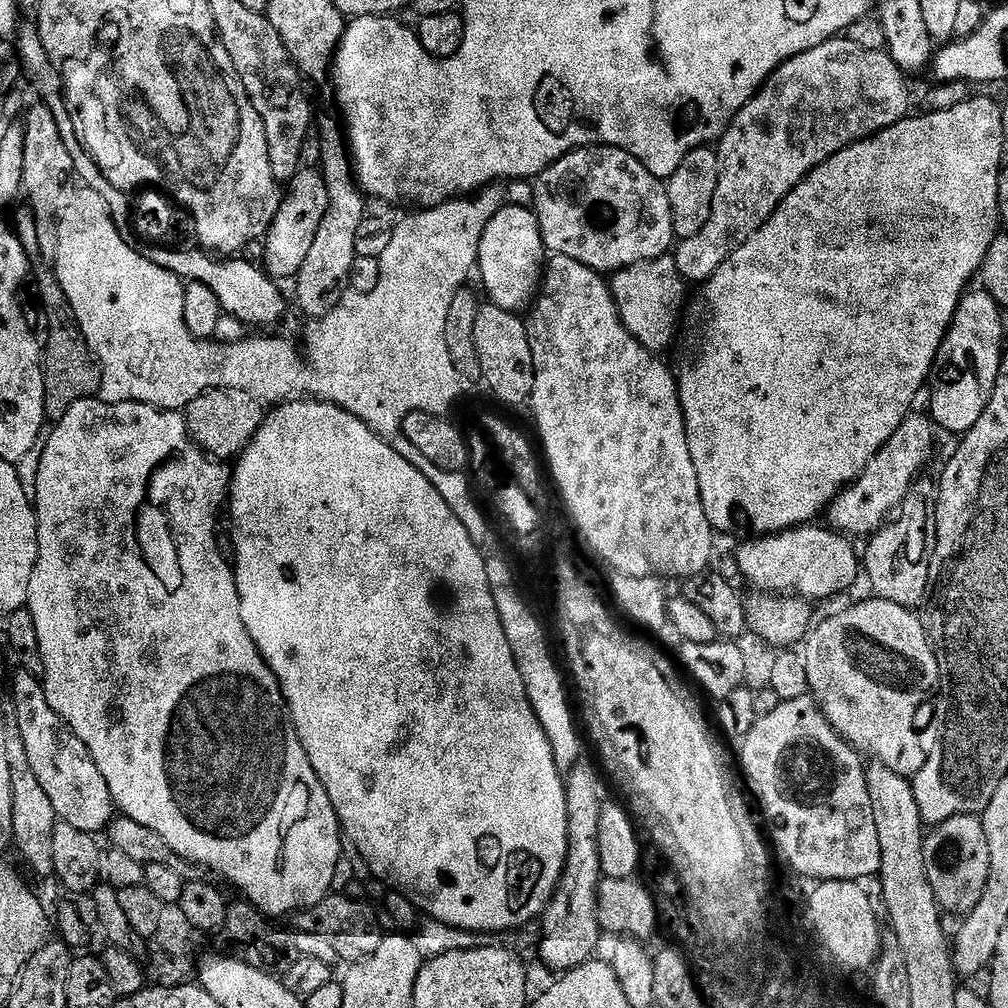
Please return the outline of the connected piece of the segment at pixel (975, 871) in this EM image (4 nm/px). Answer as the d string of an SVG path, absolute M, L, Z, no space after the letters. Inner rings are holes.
M955 816L935 825L924 837L924 861L926 878L930 878L930 890L934 890L934 898L940 903L941 909L945 913L953 912L957 918L967 916L974 906L978 906L990 878L990 842L986 842L983 819L980 816Z

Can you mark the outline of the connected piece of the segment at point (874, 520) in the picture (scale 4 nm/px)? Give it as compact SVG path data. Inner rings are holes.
M909 414L904 419L902 426L894 430L894 438L890 438L890 442L886 442L882 450L878 450L878 454L866 466L864 473L843 492L839 492L836 499L828 505L827 523L836 532L849 538L871 537L872 533L884 527L889 517L899 509L913 484L921 479L923 472L920 471L932 460L932 447L936 444L937 429L927 415L916 415Z

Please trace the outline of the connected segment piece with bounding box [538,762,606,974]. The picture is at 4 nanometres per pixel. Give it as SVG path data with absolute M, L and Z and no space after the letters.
M581 762L571 769L564 789L566 790L566 810L568 811L568 853L564 859L564 872L560 875L556 892L544 910L542 917L544 925L540 928L544 937L541 940L539 937L538 940L538 952L540 948L540 956L544 959L545 966L553 968L556 974L563 974L587 964L597 955L596 947L600 944L600 936L602 937L598 918L598 894L602 879L602 858L598 852L598 822L602 822L602 810L606 803L604 788L600 785L599 774L587 762Z

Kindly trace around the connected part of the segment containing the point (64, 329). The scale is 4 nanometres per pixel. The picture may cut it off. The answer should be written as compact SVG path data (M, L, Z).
M59 290L59 292L48 292L48 297L42 300L42 307L44 307L44 312L48 315L48 344L46 340L46 347L42 352L42 359L44 362L44 414L45 417L49 421L55 422L66 414L66 410L70 406L74 406L74 402L78 402L79 400L90 400L93 399L99 393L100 390L100 365L95 356L92 355L88 344L84 341L84 335L82 334L82 330L78 326L78 322L76 321L76 315L74 314L74 310L70 306L70 302L66 298L66 294L64 291Z

